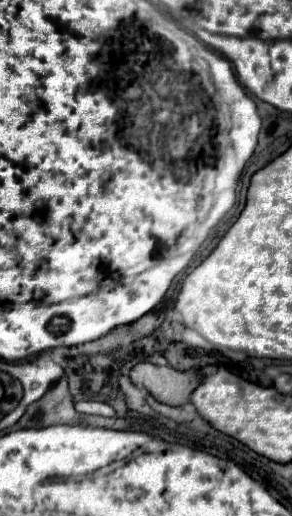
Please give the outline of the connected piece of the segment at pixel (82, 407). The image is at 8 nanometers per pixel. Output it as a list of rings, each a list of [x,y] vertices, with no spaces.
[[[80,401],[76,403],[76,411],[84,415],[100,415],[100,417],[114,417],[114,409],[100,401]]]

